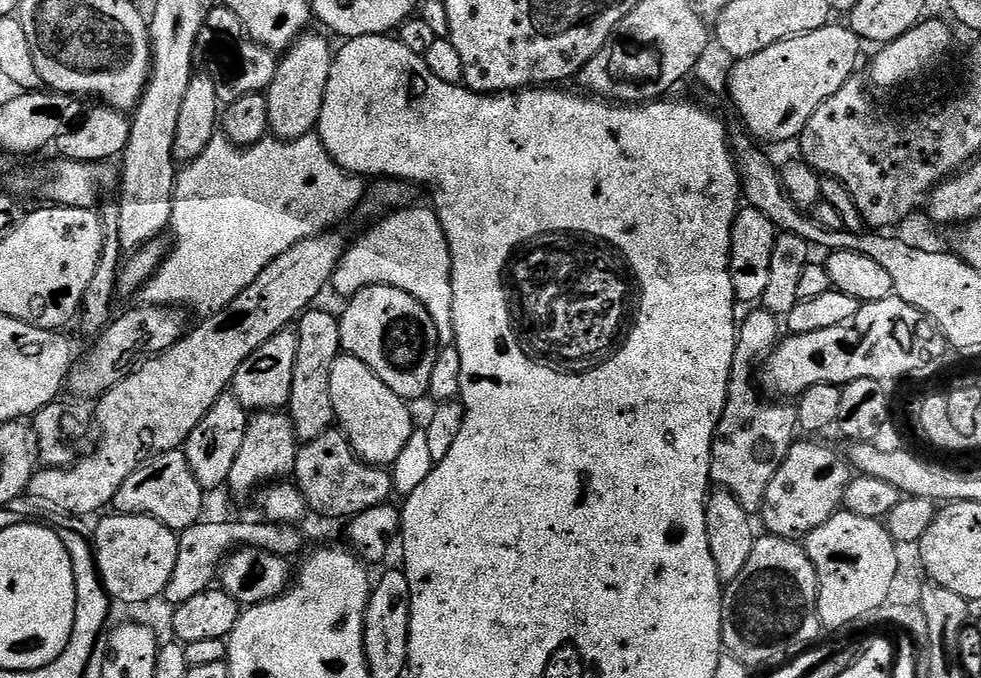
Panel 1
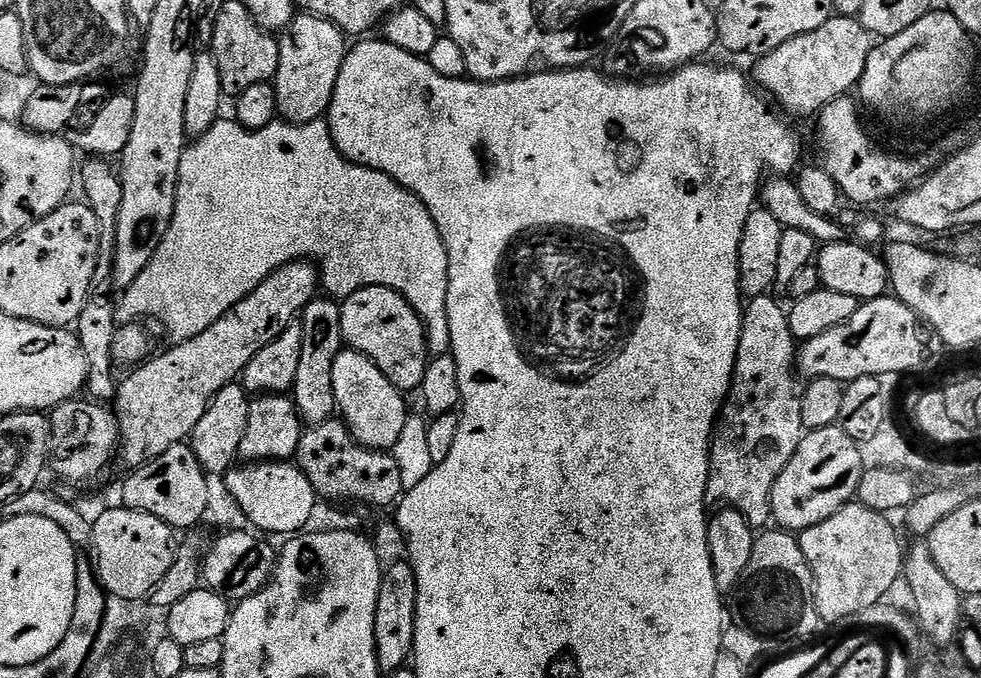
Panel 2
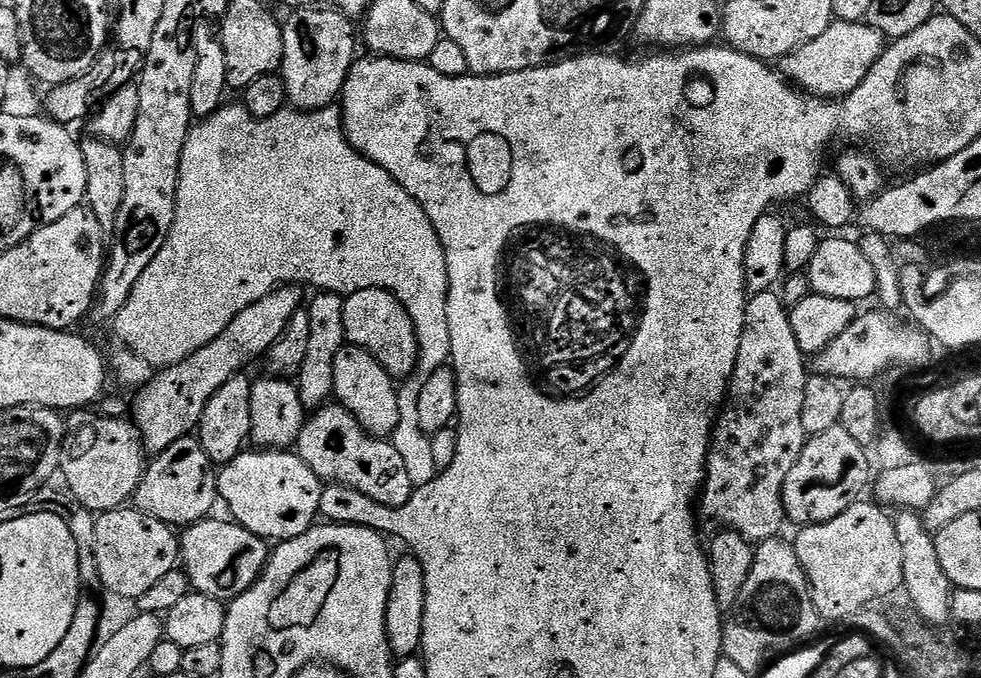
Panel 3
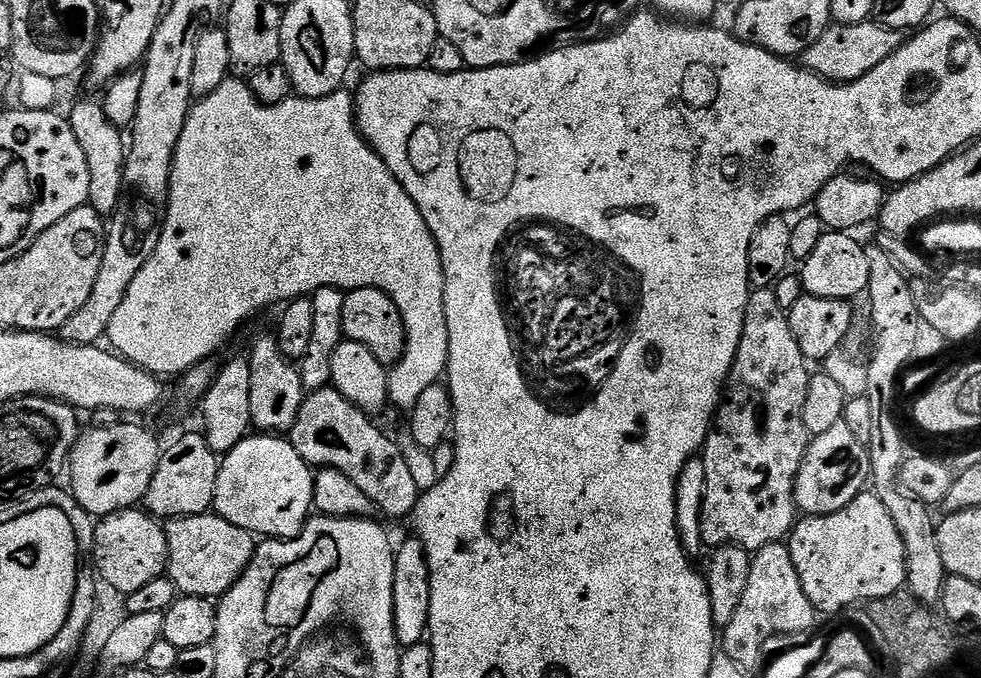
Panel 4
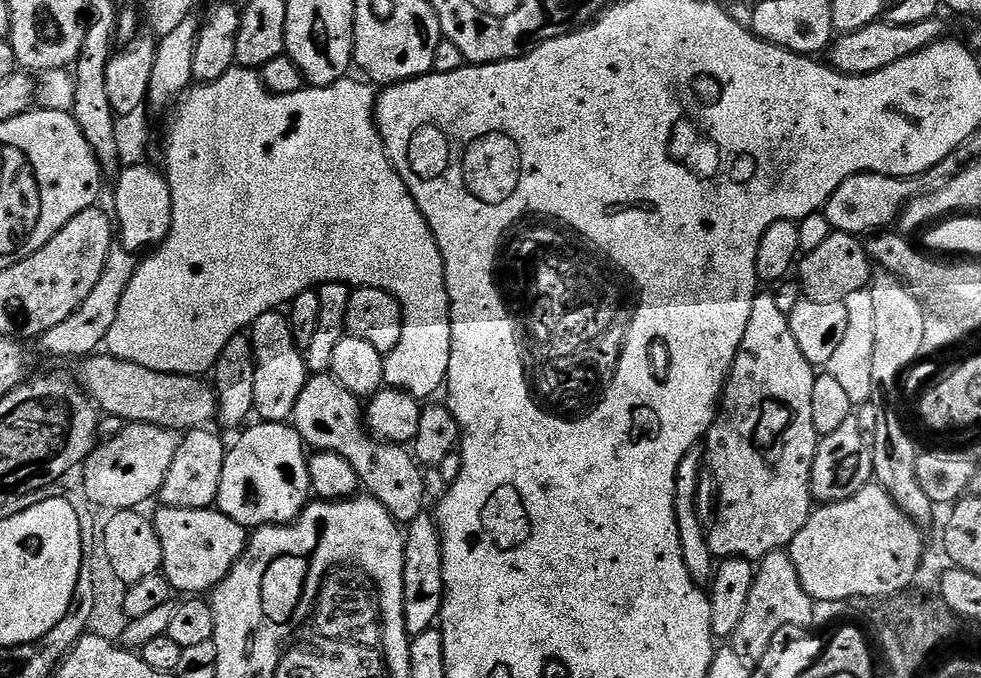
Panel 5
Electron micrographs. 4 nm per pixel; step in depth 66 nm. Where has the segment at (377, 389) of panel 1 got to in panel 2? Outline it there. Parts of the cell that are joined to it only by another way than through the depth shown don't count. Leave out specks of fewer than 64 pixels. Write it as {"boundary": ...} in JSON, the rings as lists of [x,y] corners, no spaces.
{"boundary":[[[345,347],[338,354],[338,358],[334,358],[334,398],[339,415],[348,425],[352,437],[361,446],[377,450],[392,450],[394,448],[402,433],[402,428],[409,418],[410,409],[408,409],[407,402],[404,401],[407,400],[405,393],[396,388],[394,382],[390,382],[390,378],[386,378],[386,374],[382,374],[382,370],[378,370],[378,366],[374,366],[374,362],[370,362],[370,358],[366,358],[366,354]]]}

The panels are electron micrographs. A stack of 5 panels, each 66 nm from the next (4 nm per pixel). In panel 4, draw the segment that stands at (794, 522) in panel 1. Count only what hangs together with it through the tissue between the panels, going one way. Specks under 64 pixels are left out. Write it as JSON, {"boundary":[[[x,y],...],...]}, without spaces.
{"boundary":[[[835,423],[825,434],[811,439],[796,476],[797,509],[807,516],[825,516],[844,509],[860,495],[871,479],[871,464],[865,443],[859,441],[848,424]]]}

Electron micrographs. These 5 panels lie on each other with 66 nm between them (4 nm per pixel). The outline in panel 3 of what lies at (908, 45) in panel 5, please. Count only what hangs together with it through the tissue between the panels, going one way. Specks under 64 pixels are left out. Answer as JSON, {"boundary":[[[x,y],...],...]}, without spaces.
{"boundary":[[[833,19],[831,26],[820,37],[814,38],[814,42],[806,42],[806,46],[798,46],[798,50],[779,61],[778,68],[795,87],[812,96],[843,98],[861,84],[866,74],[870,74],[885,47],[886,37],[874,25],[858,20],[846,22]]]}

